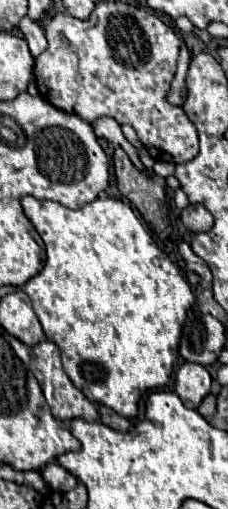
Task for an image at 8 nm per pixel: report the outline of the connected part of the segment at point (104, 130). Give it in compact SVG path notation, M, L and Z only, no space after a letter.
M99 117L97 121L91 123L91 127L93 127L93 131L95 131L97 137L107 139L107 141L111 141L111 143L117 141L117 143L123 147L123 151L129 155L129 159L131 159L137 167L143 167L141 161L139 161L139 157L137 157L137 149L123 137L121 127L119 127L119 123L117 123L115 119L111 119L111 117Z

